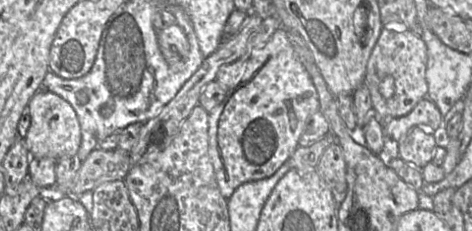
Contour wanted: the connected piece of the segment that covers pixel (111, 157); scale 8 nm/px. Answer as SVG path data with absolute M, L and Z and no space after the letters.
M97 147L82 162L67 196L77 198L85 192L92 192L102 183L124 181L131 165L129 152L119 147L110 151Z

